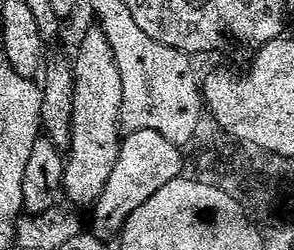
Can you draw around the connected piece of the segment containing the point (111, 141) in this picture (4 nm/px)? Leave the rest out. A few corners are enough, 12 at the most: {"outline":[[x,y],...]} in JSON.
{"outline":[[91,27],[72,53],[62,192],[89,207],[116,163],[120,67]]}

